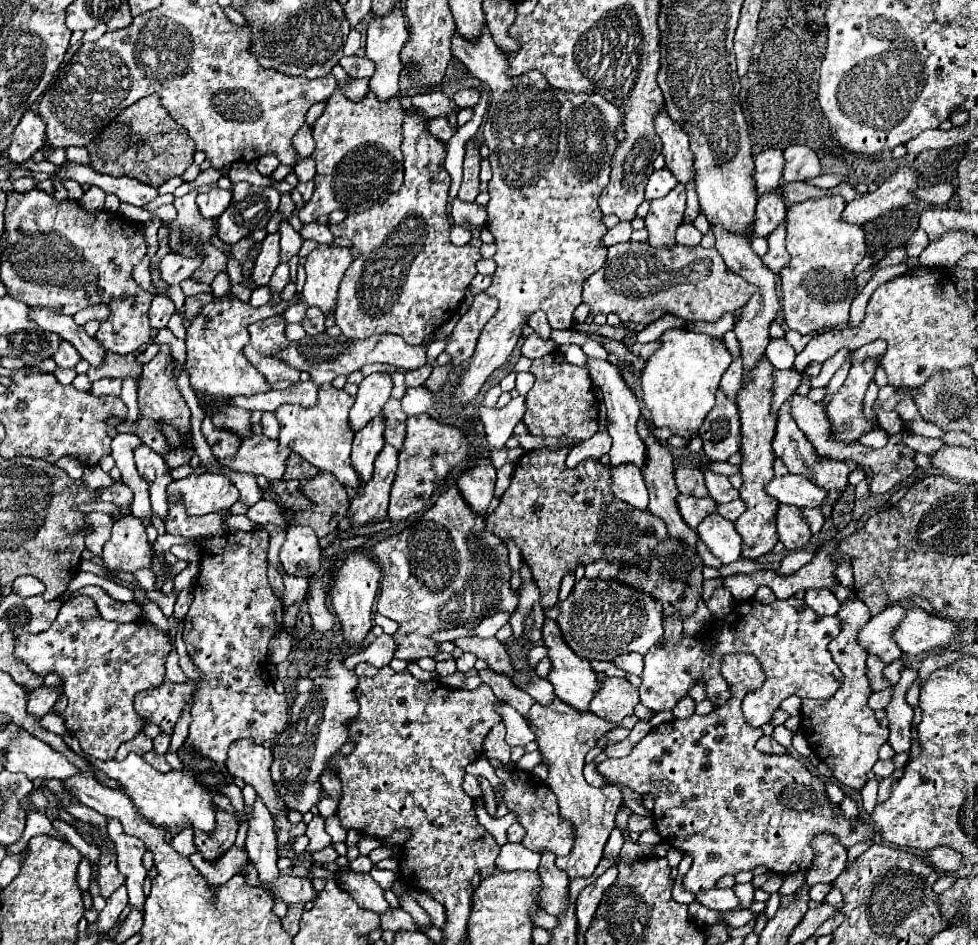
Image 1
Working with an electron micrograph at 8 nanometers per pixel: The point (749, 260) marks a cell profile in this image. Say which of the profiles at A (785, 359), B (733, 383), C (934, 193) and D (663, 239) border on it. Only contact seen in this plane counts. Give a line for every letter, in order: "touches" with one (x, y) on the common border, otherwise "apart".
A: touches (766, 346)
B: touches (742, 366)
C: apart
D: apart

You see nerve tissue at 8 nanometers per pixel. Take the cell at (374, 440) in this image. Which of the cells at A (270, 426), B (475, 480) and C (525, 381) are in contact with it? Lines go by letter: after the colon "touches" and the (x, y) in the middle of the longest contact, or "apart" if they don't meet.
A: apart
B: apart
C: apart

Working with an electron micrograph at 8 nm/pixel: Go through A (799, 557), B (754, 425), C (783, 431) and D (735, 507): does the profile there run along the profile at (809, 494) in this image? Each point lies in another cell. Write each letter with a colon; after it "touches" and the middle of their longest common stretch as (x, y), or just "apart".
A: apart
B: touches (766, 492)
C: touches (813, 484)
D: apart

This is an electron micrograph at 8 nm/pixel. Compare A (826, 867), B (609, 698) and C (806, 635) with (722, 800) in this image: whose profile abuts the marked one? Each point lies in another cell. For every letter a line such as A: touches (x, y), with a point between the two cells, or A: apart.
A: touches (813, 849)
B: apart
C: touches (748, 692)

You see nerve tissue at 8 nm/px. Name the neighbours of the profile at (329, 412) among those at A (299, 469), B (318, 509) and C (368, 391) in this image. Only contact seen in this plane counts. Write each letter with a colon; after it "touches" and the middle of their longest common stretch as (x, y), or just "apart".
A: touches (305, 460)
B: touches (337, 479)
C: touches (348, 417)

